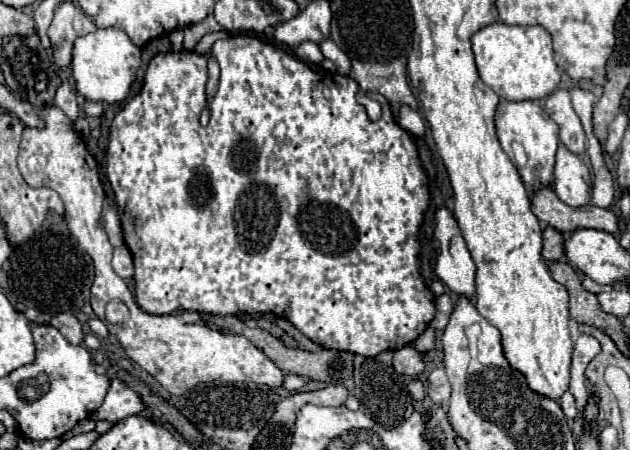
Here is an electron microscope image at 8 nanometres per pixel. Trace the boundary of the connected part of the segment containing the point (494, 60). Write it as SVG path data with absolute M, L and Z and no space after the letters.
M492 23L472 35L472 51L480 79L500 97L508 101L542 99L558 89L560 71L554 61L552 39L540 25L512 27L506 23Z

